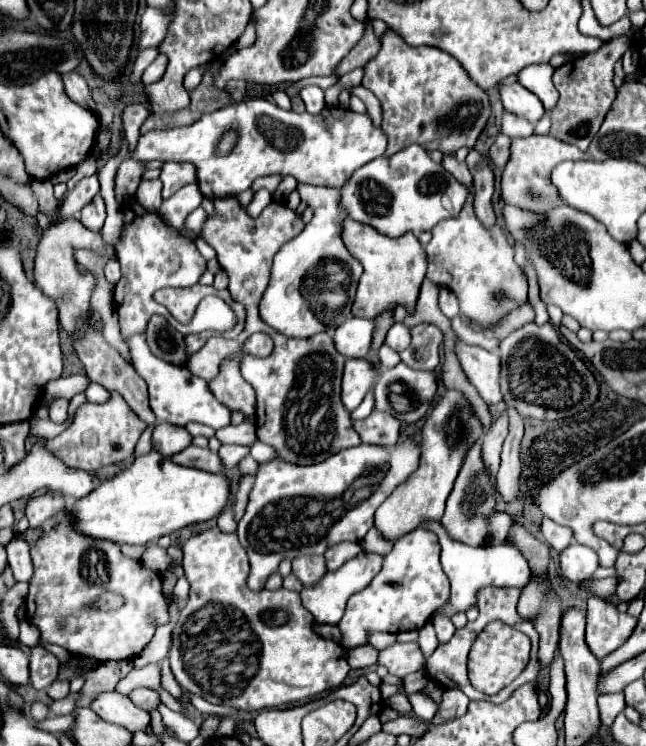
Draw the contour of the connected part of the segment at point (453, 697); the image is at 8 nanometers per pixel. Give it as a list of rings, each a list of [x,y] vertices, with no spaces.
[[[444,689],[444,699],[442,699],[432,723],[440,723],[440,721],[448,721],[458,715],[464,715],[468,704],[469,699],[464,693],[460,693],[460,689]]]

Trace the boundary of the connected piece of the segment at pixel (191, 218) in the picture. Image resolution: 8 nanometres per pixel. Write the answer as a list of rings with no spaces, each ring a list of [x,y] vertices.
[[[198,207],[198,209],[194,209],[194,211],[188,215],[186,225],[188,225],[192,231],[198,231],[198,233],[200,233],[200,229],[202,229],[204,221],[206,221],[206,213],[204,213],[204,209],[202,209],[202,207]]]

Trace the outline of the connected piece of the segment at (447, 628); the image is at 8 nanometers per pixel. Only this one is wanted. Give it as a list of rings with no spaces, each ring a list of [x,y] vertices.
[[[434,613],[432,625],[436,629],[436,637],[438,637],[440,643],[446,643],[454,635],[454,631],[456,631],[456,627],[452,625],[452,621],[448,617],[444,617],[442,613]]]

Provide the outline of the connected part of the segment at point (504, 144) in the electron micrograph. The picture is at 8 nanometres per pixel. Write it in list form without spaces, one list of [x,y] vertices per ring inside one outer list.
[[[498,135],[498,137],[494,139],[490,151],[488,151],[490,161],[492,161],[498,169],[502,169],[502,167],[506,165],[506,161],[508,161],[508,145],[510,145],[510,137]]]

